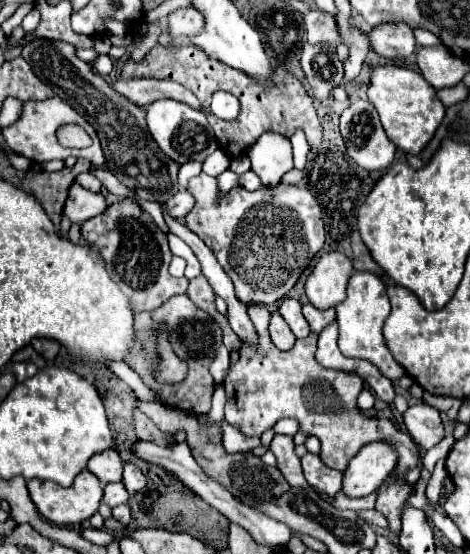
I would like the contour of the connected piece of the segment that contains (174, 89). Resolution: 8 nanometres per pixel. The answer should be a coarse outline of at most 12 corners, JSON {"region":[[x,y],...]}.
{"region":[[116,79],[112,87],[148,107],[176,99],[202,111],[196,95],[174,81]]}

